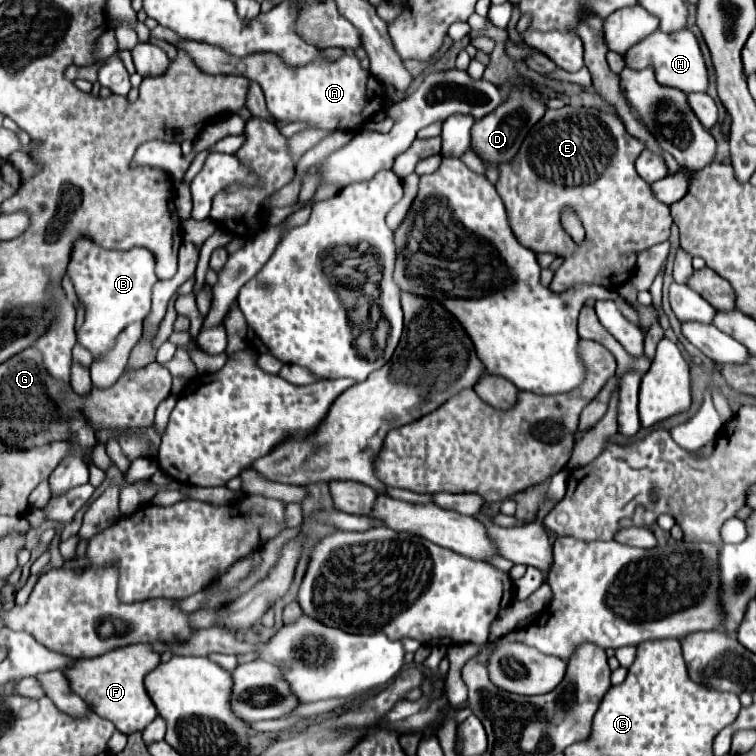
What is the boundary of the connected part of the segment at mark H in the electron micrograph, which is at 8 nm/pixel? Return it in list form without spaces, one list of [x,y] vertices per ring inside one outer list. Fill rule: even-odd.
[[[660,29],[636,43],[628,53],[624,55],[626,65],[632,69],[644,69],[646,65],[652,65],[656,69],[656,79],[662,85],[682,89],[684,93],[706,93],[710,79],[708,79],[708,69],[706,61],[702,57],[700,45],[696,35],[690,29],[678,31],[678,33],[662,33]]]

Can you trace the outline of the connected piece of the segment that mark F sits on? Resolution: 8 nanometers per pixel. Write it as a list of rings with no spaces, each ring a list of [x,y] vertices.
[[[142,643],[120,647],[94,659],[76,661],[66,675],[70,679],[72,691],[86,699],[96,715],[112,721],[124,735],[132,735],[136,731],[144,731],[144,727],[158,717],[158,711],[144,687],[144,677],[156,669],[156,665],[160,665],[160,655],[154,653],[150,645]]]

